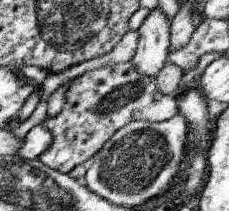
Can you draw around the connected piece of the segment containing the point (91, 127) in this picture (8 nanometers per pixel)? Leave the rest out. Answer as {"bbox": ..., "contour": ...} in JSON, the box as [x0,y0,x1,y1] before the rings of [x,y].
{"bbox":[37,61,178,173],"contour":[[[131,61],[104,65],[91,71],[86,71],[76,77],[65,94],[65,103],[61,112],[54,118],[46,118],[40,125],[52,133],[52,142],[37,158],[46,166],[69,173],[75,166],[89,163],[90,159],[109,141],[109,138],[119,129],[132,121],[162,122],[178,114],[175,96],[163,95],[156,86],[155,77],[138,73]]]}

